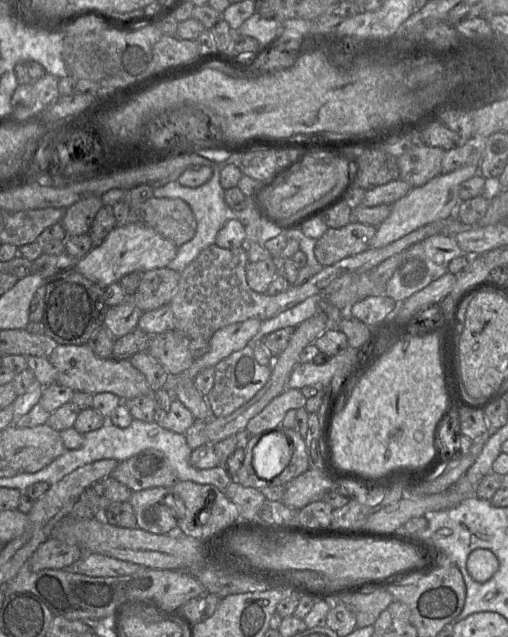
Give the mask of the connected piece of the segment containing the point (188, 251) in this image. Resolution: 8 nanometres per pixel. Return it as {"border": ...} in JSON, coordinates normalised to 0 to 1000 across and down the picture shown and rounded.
{"border":[[[429,257],[421,259],[417,267],[417,278],[392,294],[362,294],[346,283],[301,298],[301,309],[305,311],[352,311],[362,314],[374,323],[386,344],[384,369],[374,378],[350,388],[344,405],[329,416],[333,422],[352,429],[360,427],[398,392],[423,383],[427,366],[447,347],[467,344],[467,334],[441,316],[443,298],[433,289],[433,262]]]}

